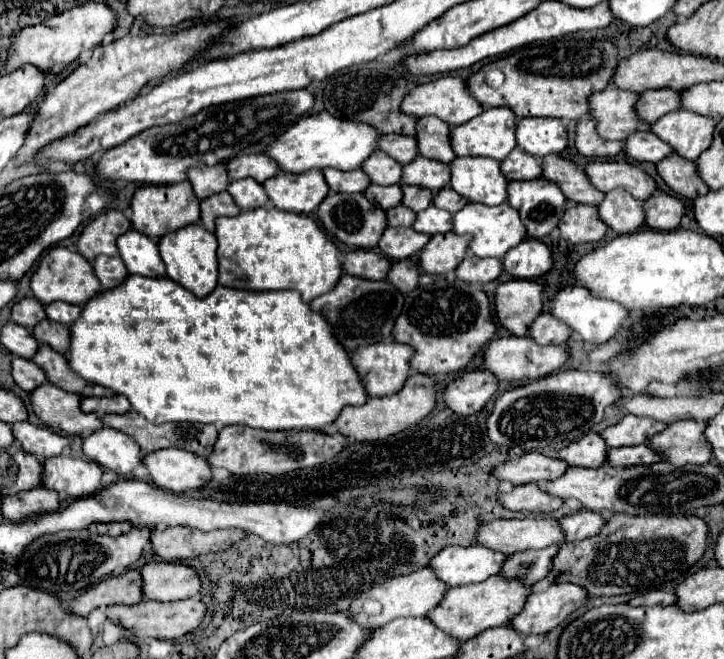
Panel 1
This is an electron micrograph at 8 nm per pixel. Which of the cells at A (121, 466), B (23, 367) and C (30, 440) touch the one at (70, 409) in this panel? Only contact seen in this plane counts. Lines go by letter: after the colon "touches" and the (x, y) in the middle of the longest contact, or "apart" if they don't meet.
A: touches (93, 432)
B: touches (38, 387)
C: touches (53, 429)

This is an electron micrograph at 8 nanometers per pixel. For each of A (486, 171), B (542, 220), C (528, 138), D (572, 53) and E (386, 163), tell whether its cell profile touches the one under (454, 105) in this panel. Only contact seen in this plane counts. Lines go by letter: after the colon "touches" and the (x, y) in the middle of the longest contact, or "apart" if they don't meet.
A: apart
B: apart
C: apart
D: touches (473, 95)
E: apart

